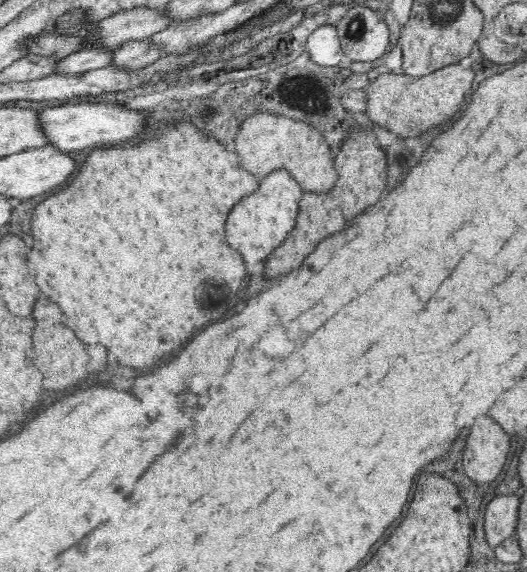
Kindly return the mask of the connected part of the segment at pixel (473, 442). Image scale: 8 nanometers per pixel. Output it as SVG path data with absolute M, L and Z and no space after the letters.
M480 415L466 439L464 471L474 482L490 483L500 473L510 451L510 436L488 415Z

